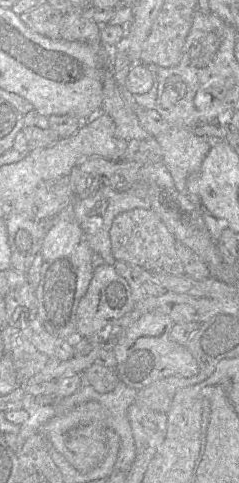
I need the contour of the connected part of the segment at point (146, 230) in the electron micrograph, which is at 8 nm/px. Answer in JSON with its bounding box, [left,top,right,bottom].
[109,208,185,275]

